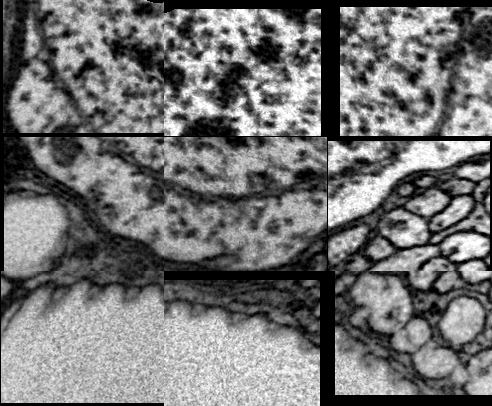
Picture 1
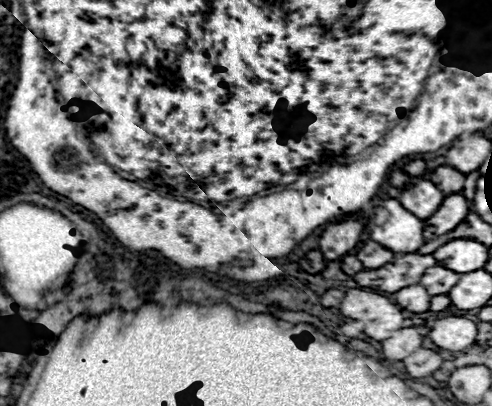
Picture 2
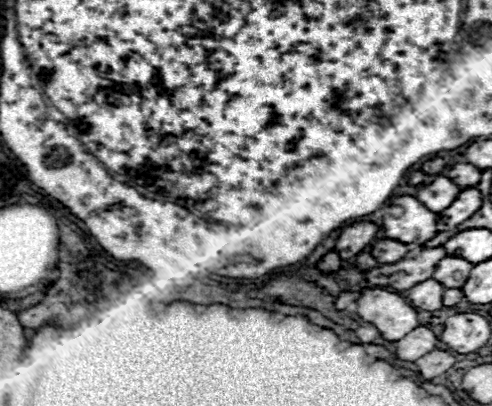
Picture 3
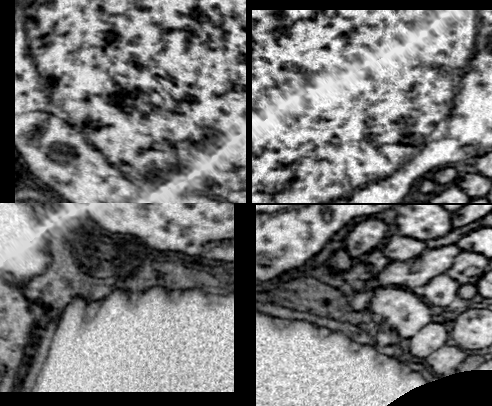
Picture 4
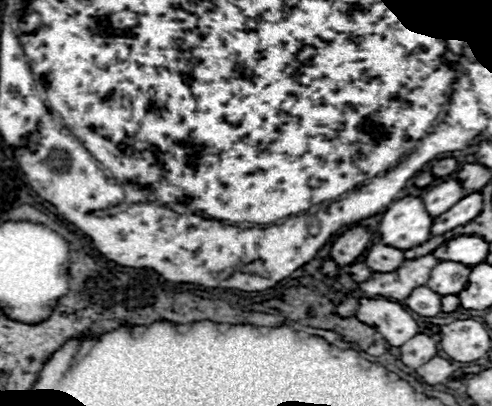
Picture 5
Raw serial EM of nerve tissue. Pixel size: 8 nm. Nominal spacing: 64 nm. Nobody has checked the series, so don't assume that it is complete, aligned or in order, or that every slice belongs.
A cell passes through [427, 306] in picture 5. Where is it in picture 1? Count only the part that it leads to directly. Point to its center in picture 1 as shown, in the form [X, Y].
[421, 274]

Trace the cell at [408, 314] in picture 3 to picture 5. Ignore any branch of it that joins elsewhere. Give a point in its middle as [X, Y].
[395, 325]

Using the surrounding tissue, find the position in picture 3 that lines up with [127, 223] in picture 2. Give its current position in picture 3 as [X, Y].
[111, 226]

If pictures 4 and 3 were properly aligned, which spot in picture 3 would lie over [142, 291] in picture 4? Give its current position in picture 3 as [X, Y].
[158, 310]

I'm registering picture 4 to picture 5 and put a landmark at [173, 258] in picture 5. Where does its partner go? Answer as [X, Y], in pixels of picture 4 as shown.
[160, 231]

